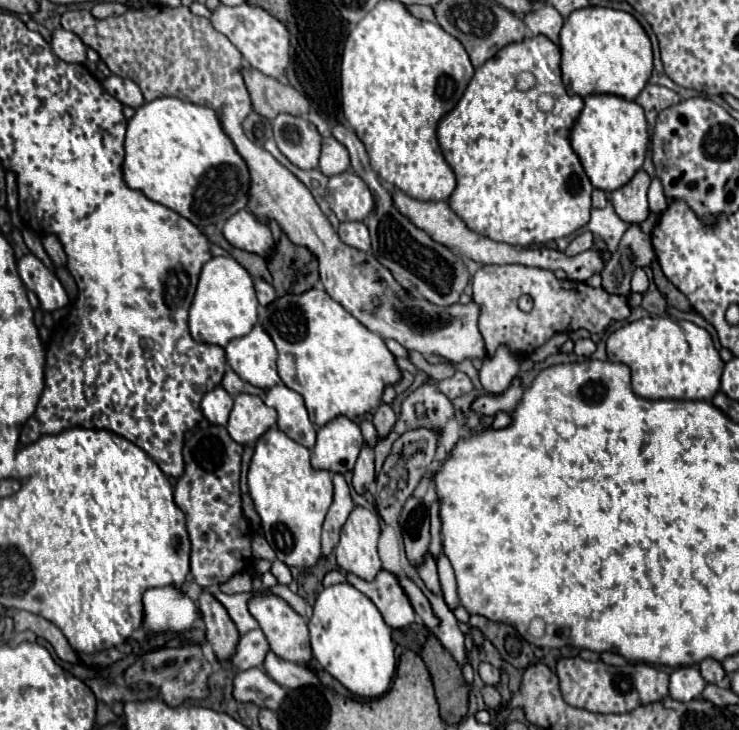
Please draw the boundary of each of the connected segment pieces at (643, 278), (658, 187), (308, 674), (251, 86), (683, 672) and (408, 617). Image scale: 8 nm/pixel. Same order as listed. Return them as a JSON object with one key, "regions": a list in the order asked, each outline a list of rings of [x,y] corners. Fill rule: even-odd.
{"regions":[[[[637,267],[631,279],[631,291],[635,291],[635,293],[645,293],[645,291],[647,291],[647,287],[649,287],[647,275],[645,275],[645,271],[643,271],[643,269],[639,269],[639,267]]],[[[653,179],[651,187],[649,187],[649,209],[651,213],[661,213],[667,209],[667,197],[663,193],[663,185],[661,179]]],[[[269,651],[265,655],[263,669],[265,669],[265,673],[273,681],[277,681],[279,685],[285,685],[289,689],[297,689],[297,687],[303,687],[303,685],[315,685],[315,683],[319,683],[317,675],[313,671],[305,669],[303,665],[291,663],[291,661],[283,661],[273,651]]],[[[243,63],[243,79],[255,113],[267,119],[275,119],[279,113],[291,113],[297,117],[307,115],[309,101],[291,85],[283,85],[277,79],[263,75],[249,63]]],[[[679,667],[671,673],[671,683],[669,683],[669,695],[675,701],[693,701],[699,699],[703,689],[709,683],[701,677],[697,667]]],[[[379,571],[379,575],[373,581],[359,579],[353,573],[345,573],[347,581],[357,587],[361,593],[365,593],[381,611],[385,623],[393,629],[401,629],[413,623],[415,611],[403,593],[401,585],[397,583],[397,577],[389,571]]]]}

